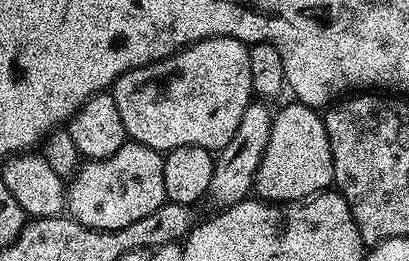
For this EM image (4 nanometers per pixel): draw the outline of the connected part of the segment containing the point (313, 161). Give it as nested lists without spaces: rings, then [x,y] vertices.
[[[291,103],[273,115],[270,140],[266,142],[262,162],[256,171],[254,192],[265,202],[303,202],[333,183],[332,151],[323,115],[309,104]]]

